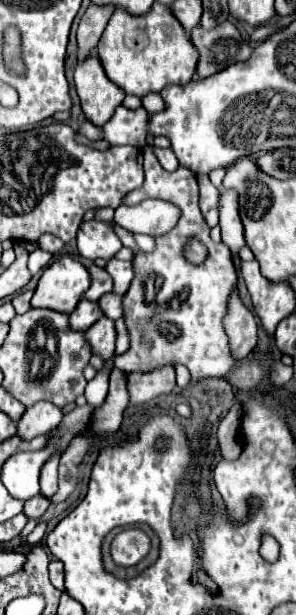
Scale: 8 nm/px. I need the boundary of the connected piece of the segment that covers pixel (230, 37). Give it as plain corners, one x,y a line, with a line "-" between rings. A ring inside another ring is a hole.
231,21
217,25
213,31
205,31
201,25
197,25
191,31
191,43
199,51
199,77
209,77
233,63
247,61
253,53
249,43
241,39
237,27

